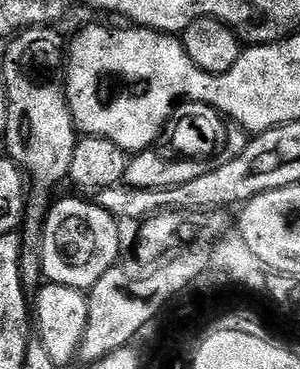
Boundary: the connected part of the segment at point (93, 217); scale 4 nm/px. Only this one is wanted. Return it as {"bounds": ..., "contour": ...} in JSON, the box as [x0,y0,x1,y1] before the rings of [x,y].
{"bounds":[42,199,122,292],"contour":[[[62,199],[46,213],[42,234],[42,274],[49,282],[89,292],[119,262],[122,231],[119,220],[96,201]]]}

